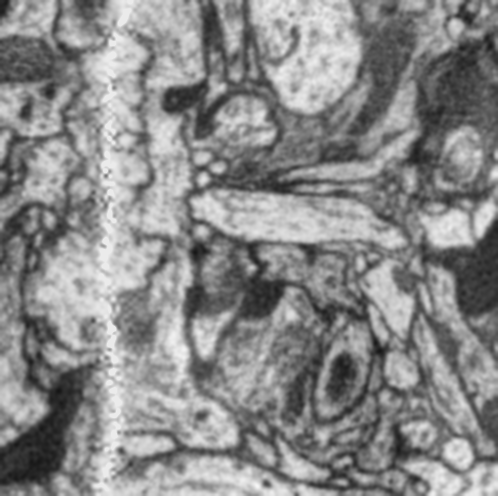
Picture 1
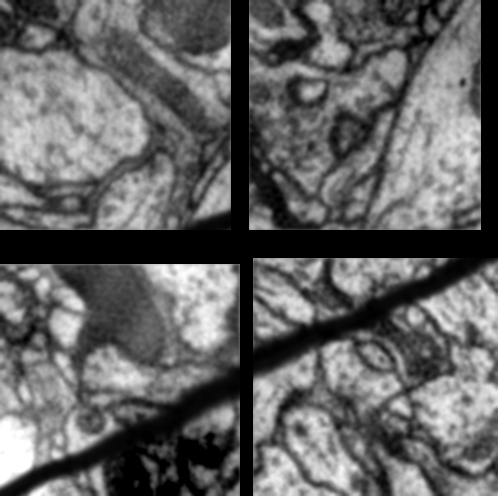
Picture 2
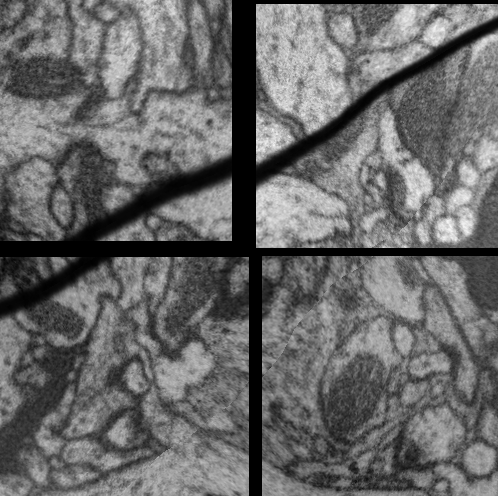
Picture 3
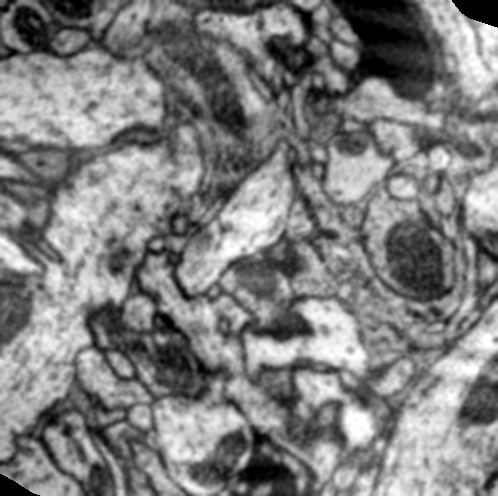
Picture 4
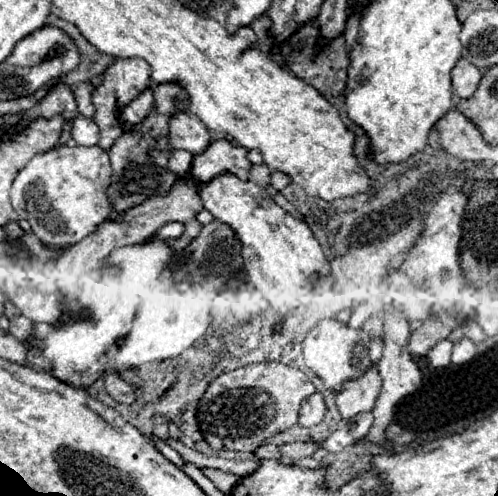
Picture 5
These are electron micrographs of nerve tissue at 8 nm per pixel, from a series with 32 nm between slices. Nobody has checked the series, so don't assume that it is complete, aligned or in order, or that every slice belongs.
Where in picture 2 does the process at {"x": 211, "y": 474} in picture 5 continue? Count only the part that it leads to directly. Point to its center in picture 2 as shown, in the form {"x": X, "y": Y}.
{"x": 201, "y": 475}

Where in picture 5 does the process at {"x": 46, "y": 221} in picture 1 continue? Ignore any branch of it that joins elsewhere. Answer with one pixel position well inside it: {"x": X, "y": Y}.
{"x": 85, "y": 134}

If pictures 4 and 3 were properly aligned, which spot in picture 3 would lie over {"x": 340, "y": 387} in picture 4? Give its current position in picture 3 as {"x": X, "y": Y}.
{"x": 142, "y": 395}

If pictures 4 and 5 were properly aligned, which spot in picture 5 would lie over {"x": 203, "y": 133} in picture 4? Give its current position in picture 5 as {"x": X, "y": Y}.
{"x": 356, "y": 199}

